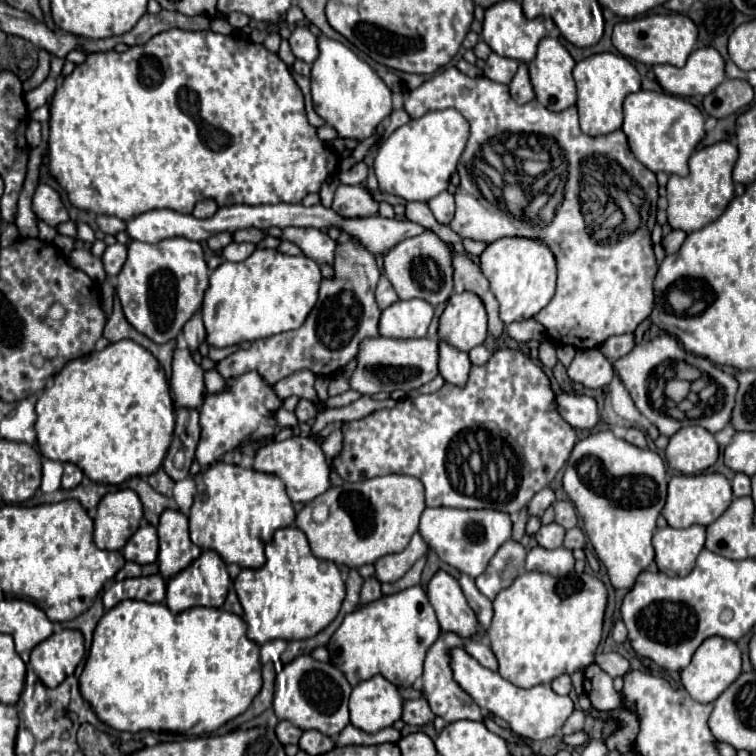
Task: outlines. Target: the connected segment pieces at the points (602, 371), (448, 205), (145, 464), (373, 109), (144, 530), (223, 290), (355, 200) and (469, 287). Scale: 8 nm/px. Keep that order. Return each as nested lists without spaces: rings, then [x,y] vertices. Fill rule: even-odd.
[[[599,349],[577,351],[571,367],[567,369],[571,381],[577,381],[589,389],[603,389],[613,381],[613,365]]]
[[[449,191],[439,193],[431,201],[427,201],[427,205],[439,223],[449,225],[449,221],[453,219],[453,213],[455,213],[455,201],[453,201],[453,195]]]
[[[121,339],[103,351],[93,351],[87,357],[69,361],[55,375],[53,385],[39,395],[35,411],[39,453],[53,461],[75,463],[89,479],[105,485],[119,485],[129,477],[155,473],[171,445],[175,427],[175,407],[165,371],[145,347],[131,339]]]
[[[319,37],[319,57],[311,67],[311,95],[315,113],[345,139],[369,139],[377,125],[393,113],[391,91],[381,77],[349,47],[327,37]]]
[[[143,523],[137,533],[133,533],[133,537],[127,541],[127,545],[123,547],[123,557],[127,561],[145,565],[145,563],[155,563],[157,561],[157,531],[153,525]]]
[[[257,247],[245,261],[223,261],[215,271],[211,271],[209,289],[201,307],[207,345],[229,347],[301,327],[317,303],[321,279],[317,261],[305,255],[291,257],[277,249]]]
[[[339,185],[333,199],[333,211],[343,217],[371,217],[379,213],[379,201],[363,185]]]
[[[453,253],[453,269],[455,269],[455,293],[463,293],[463,291],[471,291],[475,293],[487,311],[489,317],[489,335],[499,339],[503,335],[503,321],[499,319],[499,305],[495,295],[489,291],[489,283],[483,277],[481,269],[477,263],[473,263],[467,255],[457,255]]]

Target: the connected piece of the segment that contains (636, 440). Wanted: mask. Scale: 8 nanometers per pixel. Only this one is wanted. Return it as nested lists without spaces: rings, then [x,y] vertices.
[[[627,429],[625,441],[629,441],[629,443],[631,443],[631,445],[635,445],[635,447],[641,447],[641,449],[645,449],[645,447],[647,447],[645,435],[643,435],[643,431],[639,431],[639,429]]]

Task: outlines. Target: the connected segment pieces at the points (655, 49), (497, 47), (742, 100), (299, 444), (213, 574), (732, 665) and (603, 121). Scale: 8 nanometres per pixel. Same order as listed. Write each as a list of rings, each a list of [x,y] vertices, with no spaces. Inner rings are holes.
[[[653,13],[637,19],[627,19],[627,21],[619,21],[613,29],[613,45],[617,47],[617,51],[645,65],[669,63],[681,67],[685,65],[689,53],[693,51],[695,41],[697,41],[697,27],[687,15],[681,13],[669,13],[669,15]]]
[[[501,1],[491,5],[485,11],[485,19],[483,19],[483,31],[481,31],[481,39],[497,53],[503,57],[511,57],[517,61],[531,61],[537,53],[537,45],[539,41],[547,35],[545,25],[539,19],[527,19],[521,3],[517,1]]]
[[[725,79],[703,99],[703,109],[713,117],[727,117],[753,101],[753,89],[745,79]]]
[[[293,435],[285,441],[269,441],[267,445],[259,447],[253,459],[253,469],[263,473],[273,473],[279,479],[283,479],[287,487],[287,495],[291,497],[293,503],[309,503],[331,487],[325,453],[317,445],[317,441],[309,437],[301,437],[301,435]]]
[[[203,551],[201,557],[197,561],[193,561],[193,565],[189,565],[189,569],[183,569],[177,577],[171,577],[167,583],[167,607],[173,613],[181,613],[185,609],[203,605],[203,607],[221,607],[225,603],[227,591],[231,587],[231,577],[227,573],[227,565],[225,561],[213,553],[213,551]]]
[[[723,637],[705,639],[695,651],[691,663],[681,671],[681,683],[689,695],[699,703],[713,703],[741,673],[741,651],[735,641]]]
[[[599,53],[599,55],[591,55],[591,57],[576,63],[573,77],[575,77],[577,89],[576,107],[579,109],[581,131],[595,137],[595,135],[605,135],[605,133],[621,129],[623,99],[629,93],[635,93],[641,89],[639,71],[621,55]]]

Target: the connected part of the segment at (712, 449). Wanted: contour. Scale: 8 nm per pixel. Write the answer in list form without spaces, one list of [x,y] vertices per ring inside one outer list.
[[[699,425],[681,427],[665,449],[665,457],[671,469],[685,475],[695,475],[711,467],[719,457],[719,445],[707,429]]]

